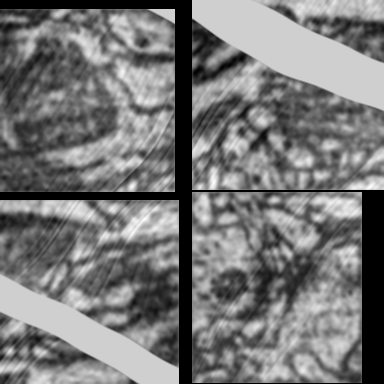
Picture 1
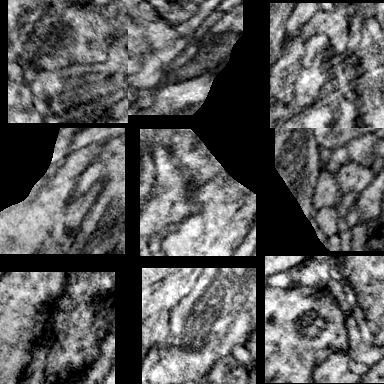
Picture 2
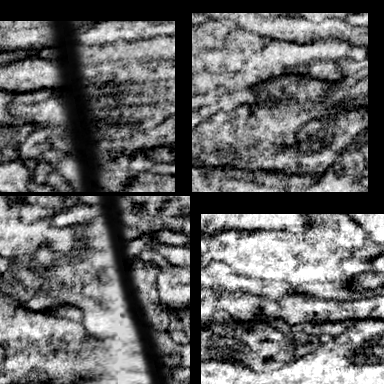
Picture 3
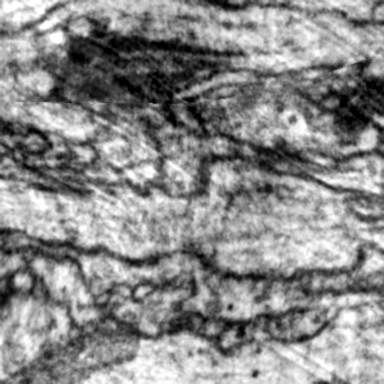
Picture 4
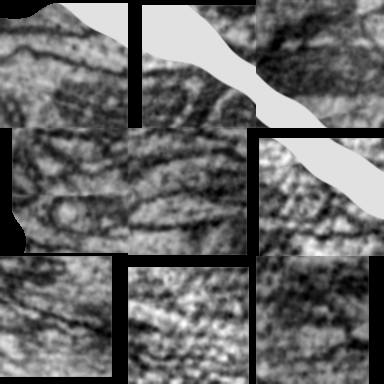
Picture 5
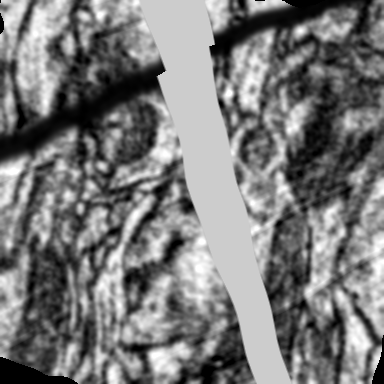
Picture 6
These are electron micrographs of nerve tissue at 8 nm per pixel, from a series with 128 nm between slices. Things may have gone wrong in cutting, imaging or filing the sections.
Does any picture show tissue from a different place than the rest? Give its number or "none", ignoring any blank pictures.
none

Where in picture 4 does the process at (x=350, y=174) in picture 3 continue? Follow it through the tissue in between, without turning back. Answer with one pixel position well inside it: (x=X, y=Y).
(x=364, y=176)

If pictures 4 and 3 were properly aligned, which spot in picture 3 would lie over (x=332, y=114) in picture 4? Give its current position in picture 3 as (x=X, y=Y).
(x=298, y=117)

